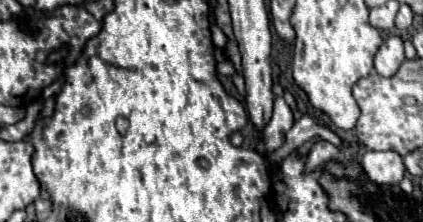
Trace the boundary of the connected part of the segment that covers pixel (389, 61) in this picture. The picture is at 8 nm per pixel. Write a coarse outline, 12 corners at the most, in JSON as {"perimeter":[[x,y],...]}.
{"perimeter":[[398,35],[384,39],[374,57],[374,69],[392,77],[404,61]]}

